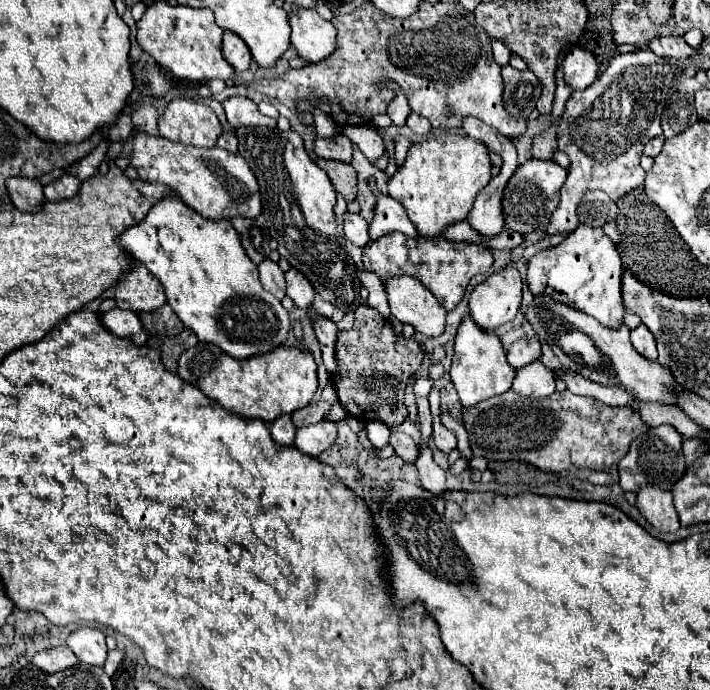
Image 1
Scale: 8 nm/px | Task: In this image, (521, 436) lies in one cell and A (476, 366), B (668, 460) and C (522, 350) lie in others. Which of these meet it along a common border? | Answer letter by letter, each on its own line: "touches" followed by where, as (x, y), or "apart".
A: touches (487, 398)
B: touches (627, 453)
C: apart

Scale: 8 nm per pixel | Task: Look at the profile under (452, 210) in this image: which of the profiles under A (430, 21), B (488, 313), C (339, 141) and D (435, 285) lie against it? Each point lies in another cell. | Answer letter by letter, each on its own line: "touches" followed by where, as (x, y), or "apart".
A: touches (451, 132)
B: apart
C: apart
D: touches (429, 238)

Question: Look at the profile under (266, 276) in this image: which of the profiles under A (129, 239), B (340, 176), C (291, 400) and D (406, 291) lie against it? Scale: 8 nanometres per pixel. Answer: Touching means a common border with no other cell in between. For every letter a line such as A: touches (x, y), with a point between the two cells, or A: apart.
A: touches (263, 287)
B: apart
C: apart
D: apart

